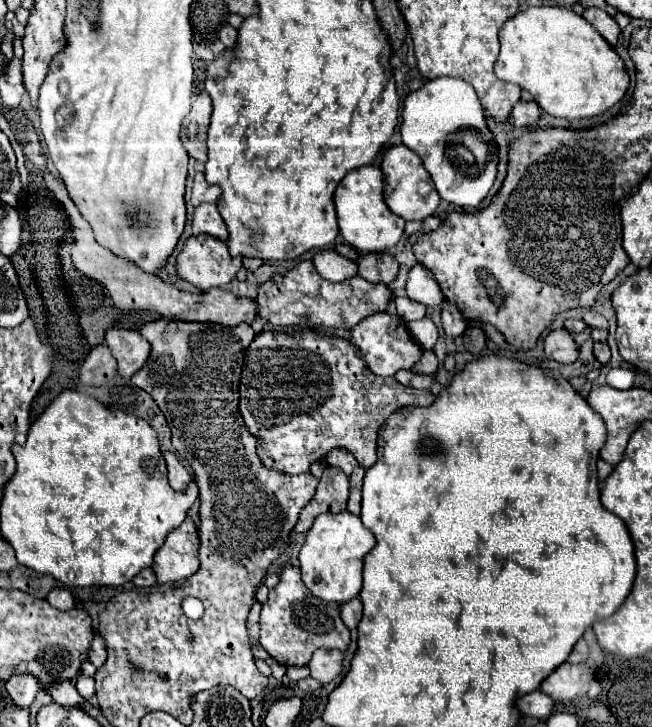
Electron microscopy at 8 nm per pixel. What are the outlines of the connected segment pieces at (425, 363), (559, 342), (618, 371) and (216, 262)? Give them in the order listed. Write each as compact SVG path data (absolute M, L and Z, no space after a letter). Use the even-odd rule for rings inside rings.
M424 350L422 358L412 368L412 372L416 372L416 374L434 374L436 370L438 370L438 358L436 358L434 350L428 350L428 352Z
M552 330L544 338L544 354L556 362L570 364L578 358L578 348L566 330Z
M615 368L609 371L606 381L608 385L614 388L625 390L633 387L635 377L635 371L623 368Z
M198 234L198 236L190 236L182 248L182 252L176 256L176 272L182 280L194 284L198 290L210 290L214 286L226 286L228 282L232 282L238 274L238 270L242 268L242 256L230 256L228 246L218 240L212 238L210 234Z

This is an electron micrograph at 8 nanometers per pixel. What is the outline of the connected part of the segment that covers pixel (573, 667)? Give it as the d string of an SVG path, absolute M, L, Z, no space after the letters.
M564 662L556 668L540 686L540 690L554 700L572 700L576 696L584 696L588 690L590 672L586 664L570 664Z

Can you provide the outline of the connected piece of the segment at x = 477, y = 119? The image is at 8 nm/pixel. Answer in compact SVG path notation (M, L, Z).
M444 76L410 92L402 104L400 134L402 142L422 158L442 200L476 208L486 198L498 172L498 144L486 126L476 90L468 82Z

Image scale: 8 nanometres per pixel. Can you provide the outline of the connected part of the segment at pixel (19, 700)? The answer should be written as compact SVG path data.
M22 674L22 676L12 676L6 682L6 690L8 690L12 702L16 702L18 706L28 708L34 702L40 686L38 686L38 680L34 676Z

